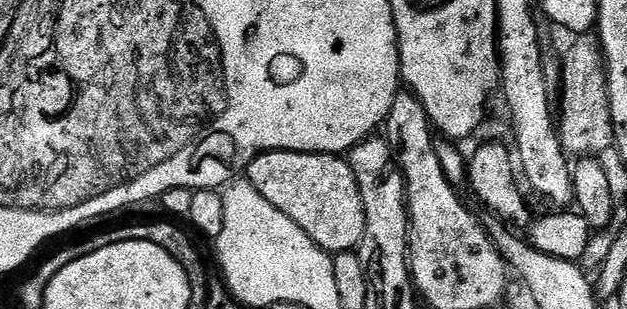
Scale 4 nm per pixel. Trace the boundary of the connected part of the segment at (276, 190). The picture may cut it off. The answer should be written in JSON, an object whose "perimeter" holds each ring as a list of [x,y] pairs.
{"perimeter":[[[263,152],[248,163],[246,178],[290,222],[302,226],[323,252],[335,254],[359,249],[366,230],[362,194],[354,170],[340,154],[327,152]]]}

